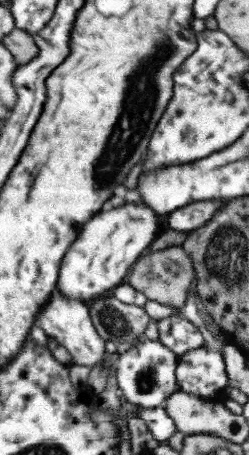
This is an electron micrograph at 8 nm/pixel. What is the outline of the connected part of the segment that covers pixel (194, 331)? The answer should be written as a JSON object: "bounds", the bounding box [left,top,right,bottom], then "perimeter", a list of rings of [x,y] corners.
{"bounds":[158,314,209,356],"perimeter":[[[173,314],[158,321],[159,339],[178,356],[185,355],[190,350],[209,347],[200,332],[199,326],[184,318]]]}

